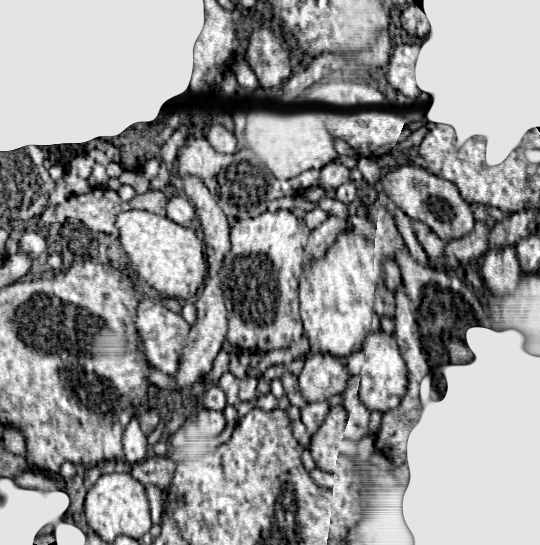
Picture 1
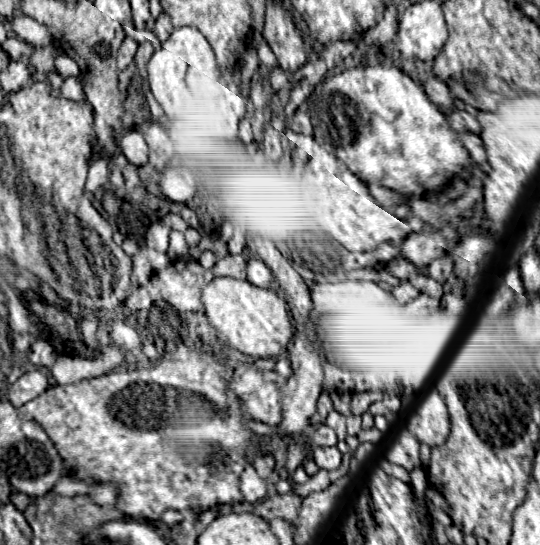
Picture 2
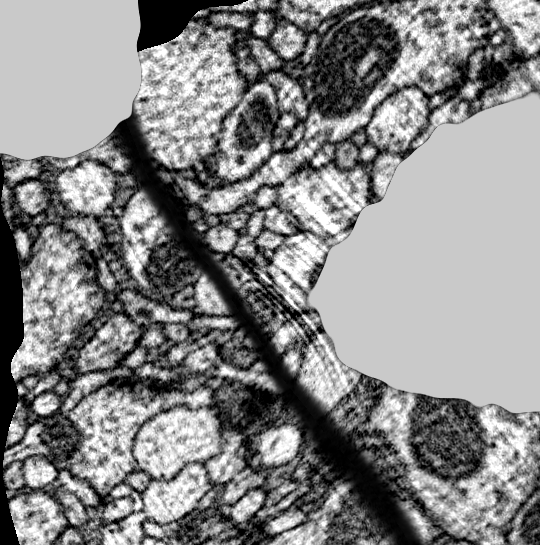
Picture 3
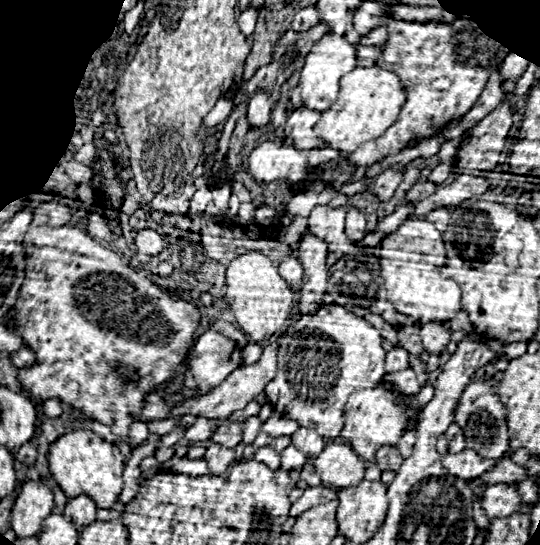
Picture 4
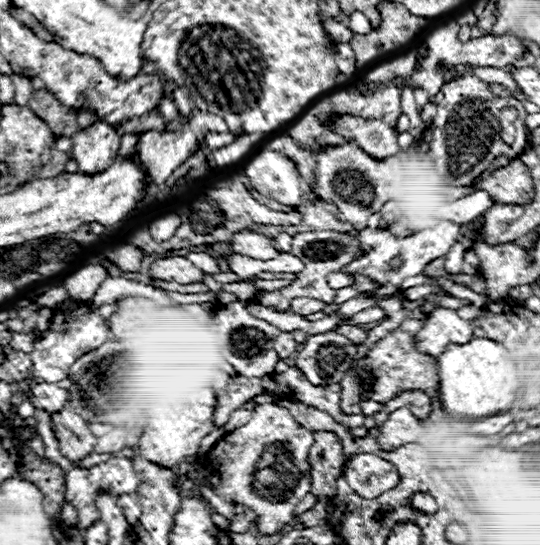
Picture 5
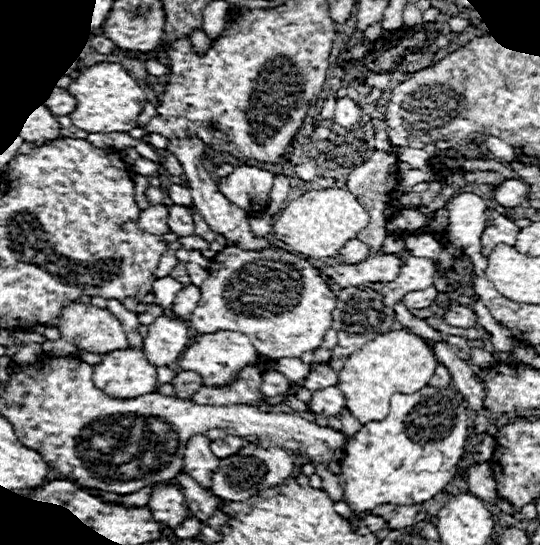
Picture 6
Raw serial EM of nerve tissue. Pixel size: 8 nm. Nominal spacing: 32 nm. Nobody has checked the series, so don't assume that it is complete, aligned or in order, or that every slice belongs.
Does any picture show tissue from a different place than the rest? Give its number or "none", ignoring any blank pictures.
5

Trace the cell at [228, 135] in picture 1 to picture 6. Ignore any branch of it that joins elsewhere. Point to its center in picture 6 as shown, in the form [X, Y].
[421, 300]

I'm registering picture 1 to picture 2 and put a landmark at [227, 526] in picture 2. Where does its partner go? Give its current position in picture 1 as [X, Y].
[109, 485]

